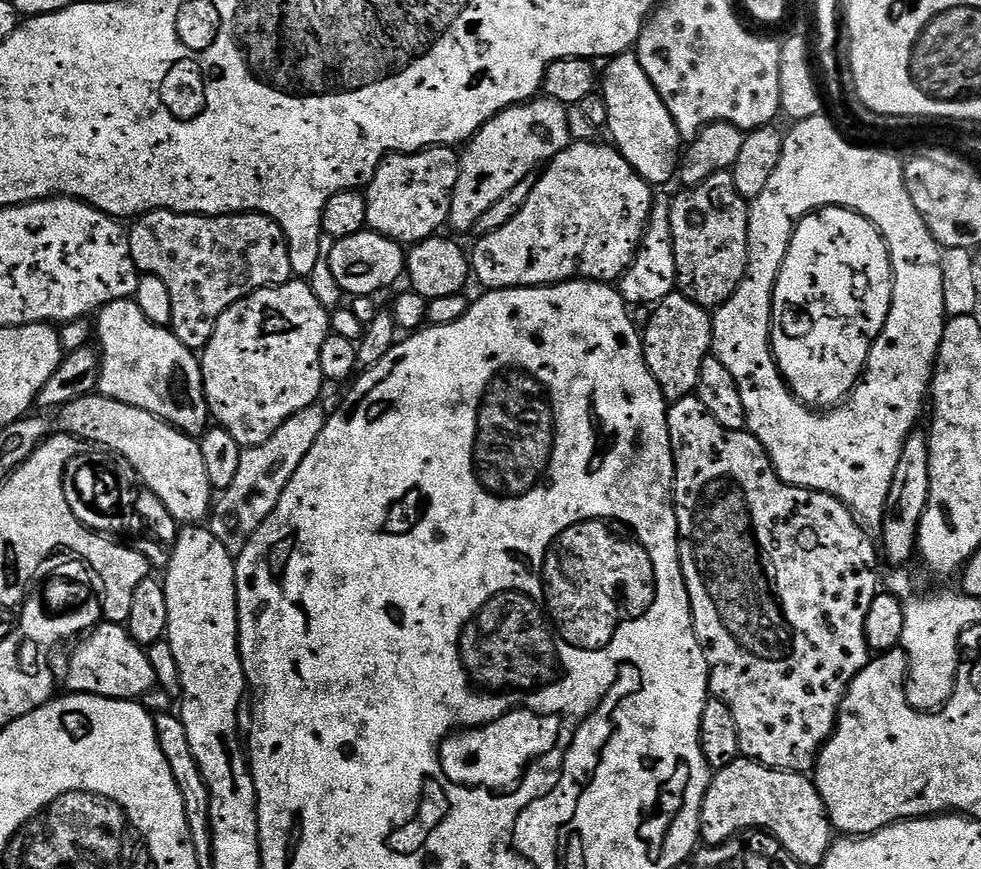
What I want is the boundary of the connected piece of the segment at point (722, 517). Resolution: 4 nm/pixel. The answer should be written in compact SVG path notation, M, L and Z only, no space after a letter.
M695 394L671 401L668 409L668 433L676 471L674 503L680 531L680 569L690 598L694 634L708 663L708 686L711 695L722 701L730 710L730 714L734 714L741 757L754 760L767 768L776 768L780 772L811 773L816 767L821 748L828 743L833 730L836 729L836 716L840 712L840 703L848 693L848 687L870 659L866 642L866 614L870 614L870 602L874 602L878 595L877 545L873 537L865 532L860 521L853 516L851 508L847 508L838 498L825 492L815 492L809 488L799 488L782 482L762 442L758 442L758 438L754 438L747 430L726 430L726 426L714 422L714 414L710 414L710 410L702 406Z

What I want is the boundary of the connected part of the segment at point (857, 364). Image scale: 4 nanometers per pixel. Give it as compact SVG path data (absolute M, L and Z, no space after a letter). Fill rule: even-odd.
M818 208L808 216L803 216L796 225L794 234L790 238L790 246L786 250L786 258L780 267L776 285L772 291L772 353L776 364L780 368L780 375L788 384L797 400L807 404L813 410L827 410L844 403L852 394L852 389L864 375L864 368L868 365L868 355L878 334L886 326L886 318L890 314L892 305L892 263L886 242L882 234L862 214L852 212L849 208Z

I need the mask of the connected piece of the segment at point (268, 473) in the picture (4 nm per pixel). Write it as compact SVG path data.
M320 406L303 408L298 410L298 414L294 414L286 422L282 422L282 426L278 426L278 430L274 430L272 437L266 442L253 448L243 449L242 462L238 462L238 474L234 477L234 482L230 482L228 489L219 493L206 524L206 527L214 534L214 538L218 538L218 542L222 542L222 546L226 546L226 550L232 557L235 558L242 554L246 542L250 542L250 538L254 538L258 526L262 526L262 522L266 522L266 518L270 518L270 514L278 506L278 502L290 482L290 478L294 478L294 470L298 470L298 466L302 466L302 458L310 450L310 446L314 446L314 442L318 442L318 434L322 434L325 419L326 412L323 412Z

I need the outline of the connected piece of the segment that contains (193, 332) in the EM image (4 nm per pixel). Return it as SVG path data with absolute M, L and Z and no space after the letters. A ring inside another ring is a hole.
M148 212L139 217L128 232L130 254L136 263L136 271L162 278L170 289L170 303L174 310L172 333L182 342L182 346L193 350L203 350L218 326L218 317L234 302L246 298L263 288L277 288L293 279L292 263L288 239L269 216L261 212L237 212L227 216L194 216L186 212Z

